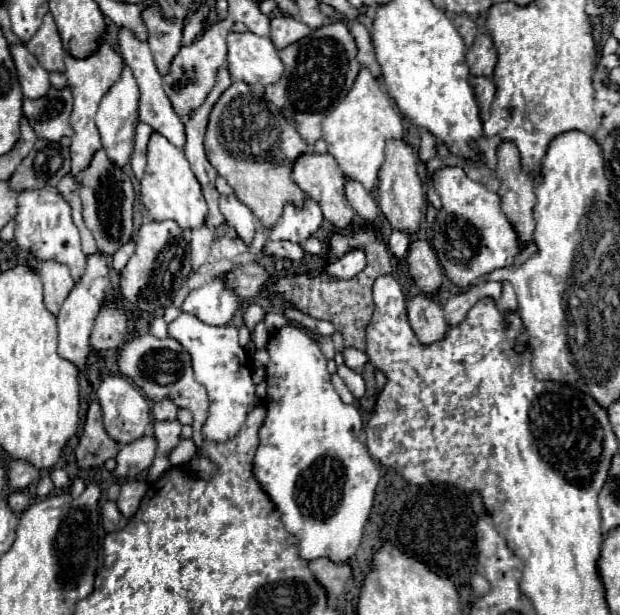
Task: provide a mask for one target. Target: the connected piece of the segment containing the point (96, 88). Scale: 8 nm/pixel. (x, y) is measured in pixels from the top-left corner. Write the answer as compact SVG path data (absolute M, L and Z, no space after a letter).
M101 43L97 53L87 57L87 59L75 59L71 55L65 55L65 77L67 77L67 85L73 93L73 111L71 111L71 117L69 117L69 123L73 127L73 137L71 137L71 175L73 179L89 167L95 151L101 149L99 145L99 133L95 129L95 113L97 113L97 107L99 107L99 101L103 99L103 95L115 85L115 81L119 79L121 75L121 69L123 69L123 59L107 45L107 43Z

